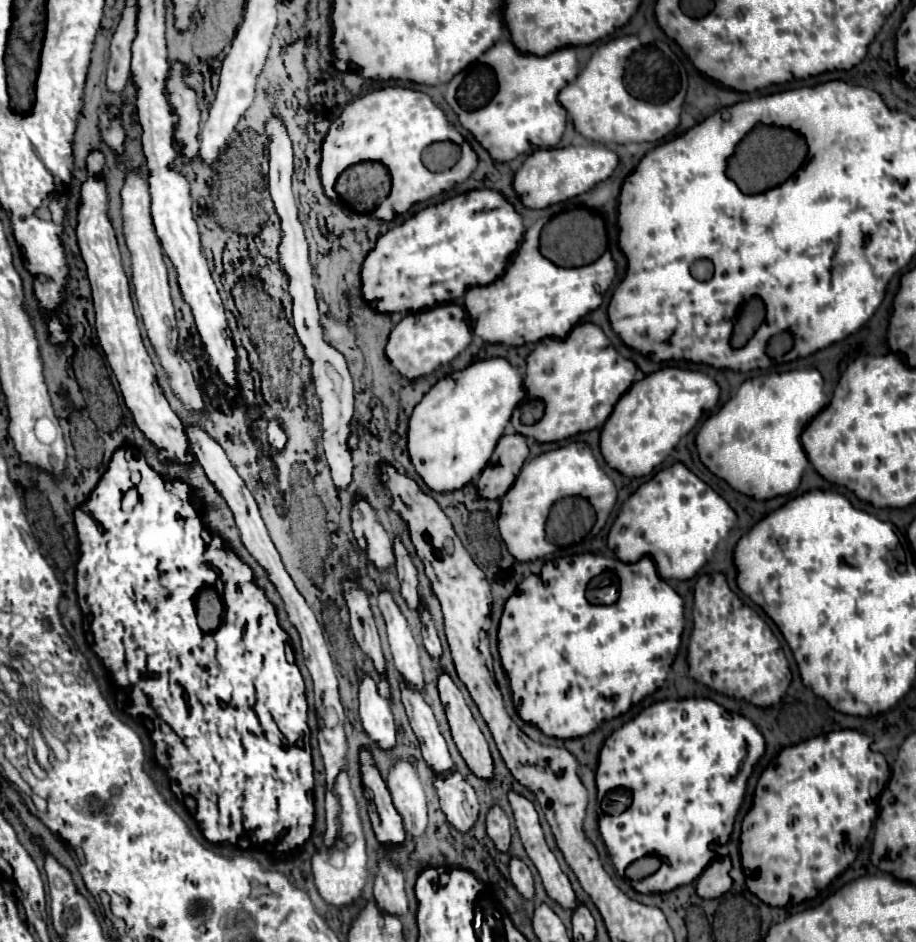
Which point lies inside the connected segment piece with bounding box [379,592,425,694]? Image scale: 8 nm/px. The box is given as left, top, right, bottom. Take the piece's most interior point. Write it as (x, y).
(403, 646)

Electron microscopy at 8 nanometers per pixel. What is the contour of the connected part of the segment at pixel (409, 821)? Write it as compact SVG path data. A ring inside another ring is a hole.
M397 762L387 778L393 804L403 818L403 826L411 836L421 836L427 828L427 804L423 786L409 762Z

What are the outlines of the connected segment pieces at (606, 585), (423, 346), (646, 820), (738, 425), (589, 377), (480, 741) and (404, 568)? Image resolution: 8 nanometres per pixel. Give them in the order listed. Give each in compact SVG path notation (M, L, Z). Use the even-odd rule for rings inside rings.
M581 554L573 558L559 558L551 560L543 566L541 574L531 574L525 578L517 592L507 600L501 624L499 624L499 654L501 654L501 664L509 676L509 686L513 692L513 702L515 708L521 716L521 720L529 726L539 728L543 734L553 736L553 738L579 738L587 736L593 730L597 730L605 720L611 720L623 712L627 712L633 704L641 702L645 696L653 694L657 688L667 678L667 672L671 668L671 662L677 654L677 648L681 644L681 634L683 634L683 600L681 596L665 582L659 578L655 564L651 558L641 558L635 564L625 564L617 558L605 558L605 556L595 556L595 554ZM611 594L617 594L615 600L611 600Z
M443 304L431 310L407 314L389 336L385 346L385 356L391 366L407 380L417 380L433 374L439 366L455 360L471 342L471 330L467 322L467 314L459 304Z
M663 700L657 702L649 708L645 708L637 718L633 718L631 722L623 724L619 730L615 730L603 744L601 752L599 752L599 764L595 770L595 782L597 782L597 804L599 804L599 834L605 842L605 848L613 860L613 866L617 870L619 876L623 876L625 868L635 862L641 856L657 856L663 858L661 860L661 868L647 878L639 881L631 881L631 887L639 893L653 894L653 892L671 892L683 884L691 884L693 880L697 880L701 876L701 872L715 860L717 850L721 846L727 844L731 830L733 830L733 822L737 816L737 810L743 802L743 794L745 794L745 786L747 786L747 778L751 776L757 760L763 756L765 752L765 740L761 736L761 732L743 716L739 714L729 714L725 712L719 704L715 704L713 700Z
M815 368L809 370L791 370L779 374L765 374L757 378L745 380L737 394L723 404L723 408L709 416L697 432L695 446L699 460L707 466L711 474L725 480L733 490L755 498L755 500L769 500L775 496L791 494L803 476L807 466L807 456L801 448L801 432L807 428L809 420L825 408L827 398L823 394L823 378Z
M579 324L569 332L569 336L565 336L565 340L541 340L527 356L523 402L533 398L543 400L545 414L537 424L517 428L517 432L537 444L547 444L603 426L621 394L625 394L633 384L635 372L635 362L623 358L615 348L611 348L611 342L595 324Z
M443 674L439 678L437 688L439 688L441 702L445 706L445 714L447 714L449 726L451 726L453 740L455 740L463 760L467 762L467 766L471 768L471 772L477 778L491 780L495 768L493 768L493 758L491 758L487 740L485 740L483 732L479 730L459 688L453 684L453 680L447 674Z
M395 540L393 548L395 548L395 556L397 556L395 570L397 570L397 576L399 576L399 582L401 582L401 596L411 610L417 610L417 600L421 600L421 596L419 596L419 590L417 590L415 566L413 566L405 546L399 540Z

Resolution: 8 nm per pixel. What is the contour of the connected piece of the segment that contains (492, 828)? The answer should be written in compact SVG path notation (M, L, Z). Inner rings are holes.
M493 806L487 814L487 834L495 842L499 852L507 852L511 846L511 832L509 832L509 818L499 806Z

